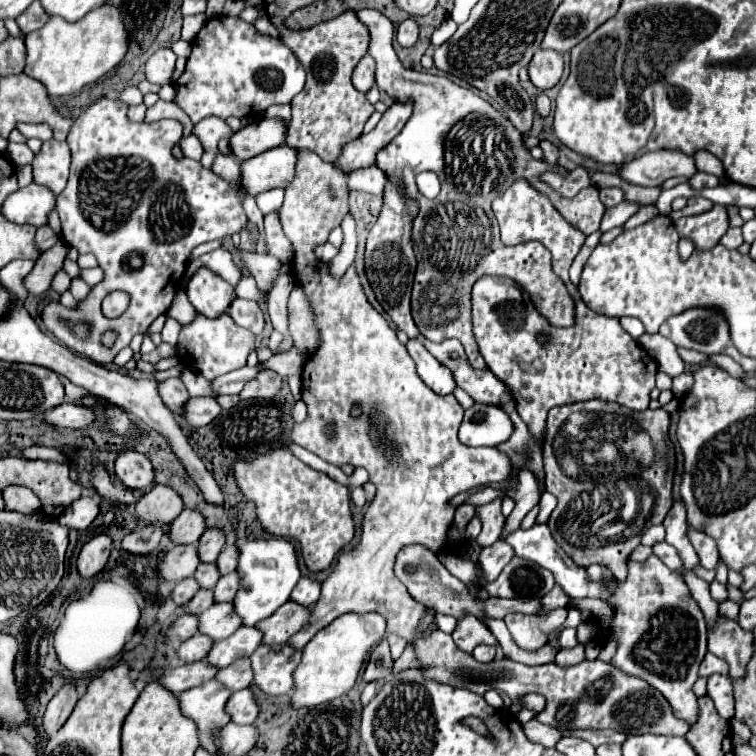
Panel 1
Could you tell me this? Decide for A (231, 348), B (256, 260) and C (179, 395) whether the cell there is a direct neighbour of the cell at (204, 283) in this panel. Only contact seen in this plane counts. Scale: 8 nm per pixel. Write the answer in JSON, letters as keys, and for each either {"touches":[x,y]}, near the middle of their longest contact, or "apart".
{"A":{"touches":[209,316]},"B":"apart","C":"apart"}

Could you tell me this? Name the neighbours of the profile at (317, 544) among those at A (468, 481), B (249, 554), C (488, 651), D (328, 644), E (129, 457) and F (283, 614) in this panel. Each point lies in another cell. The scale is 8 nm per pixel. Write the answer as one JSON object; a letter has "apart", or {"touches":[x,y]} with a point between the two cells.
{"A":{"touches":[338,553]},"B":{"touches":[282,537]},"C":"apart","D":"apart","E":"apart","F":"apart"}

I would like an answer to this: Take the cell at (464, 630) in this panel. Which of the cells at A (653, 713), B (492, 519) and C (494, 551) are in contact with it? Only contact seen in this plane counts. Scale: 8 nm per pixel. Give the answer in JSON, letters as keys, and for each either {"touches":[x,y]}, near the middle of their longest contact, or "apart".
{"A":{"touches":[457,646]},"B":"apart","C":"apart"}

